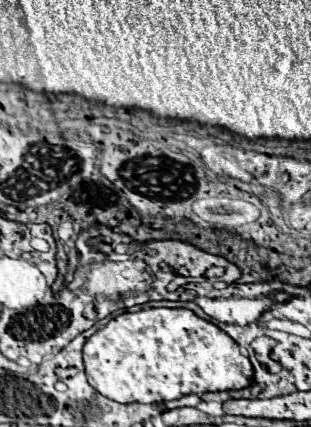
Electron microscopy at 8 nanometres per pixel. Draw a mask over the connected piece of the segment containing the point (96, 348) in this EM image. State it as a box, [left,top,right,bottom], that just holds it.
[83,308,253,404]

